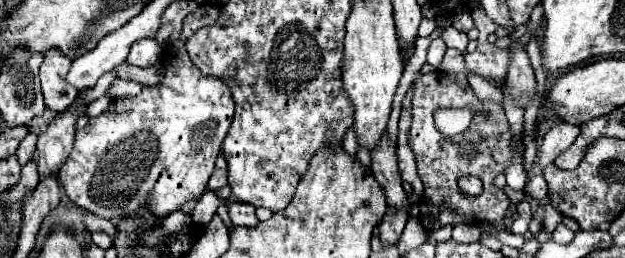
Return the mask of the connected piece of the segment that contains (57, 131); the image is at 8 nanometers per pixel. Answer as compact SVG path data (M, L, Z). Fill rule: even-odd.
M74 104L70 110L56 114L52 124L38 138L36 156L38 156L38 172L40 178L52 172L58 172L60 166L72 152L76 120L86 114L88 104Z

